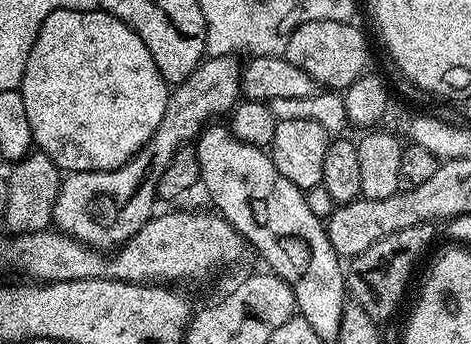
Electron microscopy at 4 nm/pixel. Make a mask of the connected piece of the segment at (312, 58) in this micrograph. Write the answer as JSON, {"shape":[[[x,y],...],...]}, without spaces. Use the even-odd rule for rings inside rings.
{"shape":[[[309,21],[296,26],[286,41],[284,56],[299,74],[307,73],[330,91],[344,91],[368,69],[365,35],[354,23],[344,21]]]}

